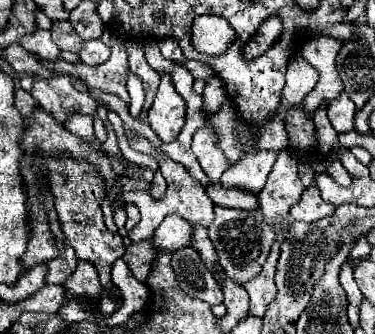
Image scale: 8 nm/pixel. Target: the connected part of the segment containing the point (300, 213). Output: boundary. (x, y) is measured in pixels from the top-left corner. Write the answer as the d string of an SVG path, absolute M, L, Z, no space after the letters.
M312 184L310 188L304 190L302 194L302 202L294 204L294 208L290 210L292 212L292 218L294 220L300 220L300 222L318 222L330 214L334 214L334 206L330 206L328 202L324 202L320 196L318 196L318 190L316 190L316 184Z

